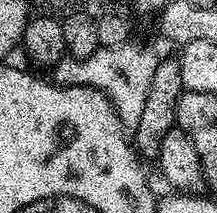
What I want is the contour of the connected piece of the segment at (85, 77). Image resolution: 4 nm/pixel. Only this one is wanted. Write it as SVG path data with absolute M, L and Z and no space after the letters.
M129 42L122 46L110 46L94 50L89 56L70 56L65 54L59 62L52 65L50 79L53 84L61 86L78 86L87 84L89 88L96 88L110 98L118 118L125 129L135 129L138 118L142 118L142 109L146 107L146 98L154 82L154 70L158 70L161 60L169 59L169 45L135 44Z

